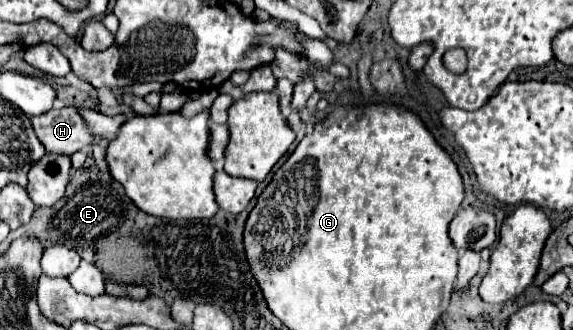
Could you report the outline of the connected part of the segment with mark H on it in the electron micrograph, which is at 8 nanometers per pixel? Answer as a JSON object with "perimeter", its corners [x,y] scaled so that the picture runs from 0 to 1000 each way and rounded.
{"perimeter":[[[133,324],[91,330],[77,348],[59,348],[52,361],[80,458],[126,470],[161,433],[161,409],[147,385],[147,367],[140,361]]]}

